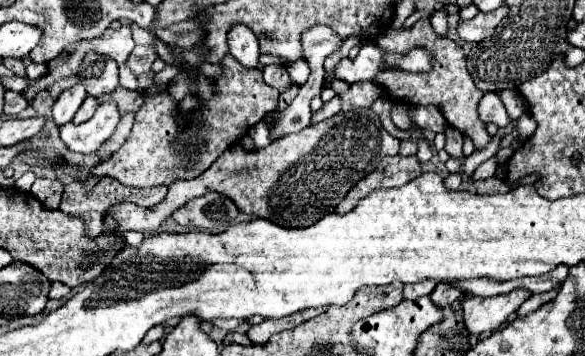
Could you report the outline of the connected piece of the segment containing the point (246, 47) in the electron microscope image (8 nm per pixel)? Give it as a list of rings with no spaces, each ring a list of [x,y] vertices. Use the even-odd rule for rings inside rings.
[[[233,25],[229,31],[229,53],[245,67],[255,69],[259,65],[259,41],[247,25]]]

